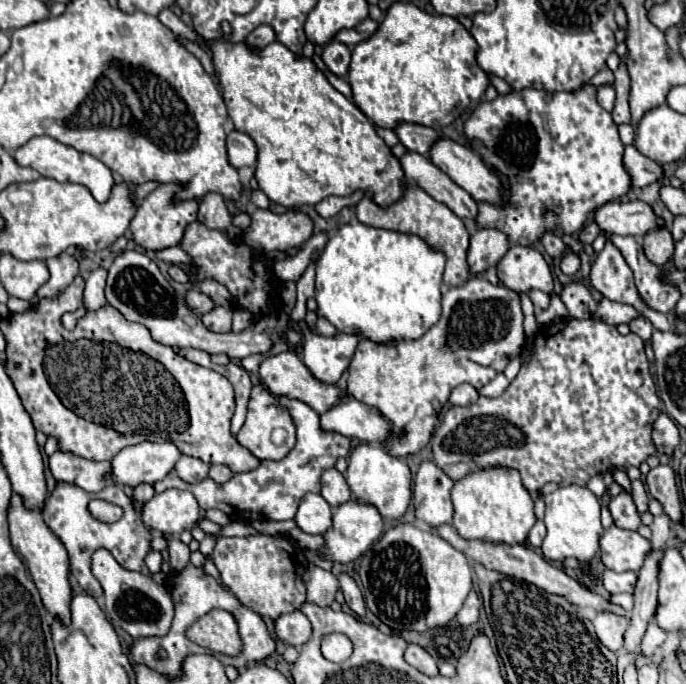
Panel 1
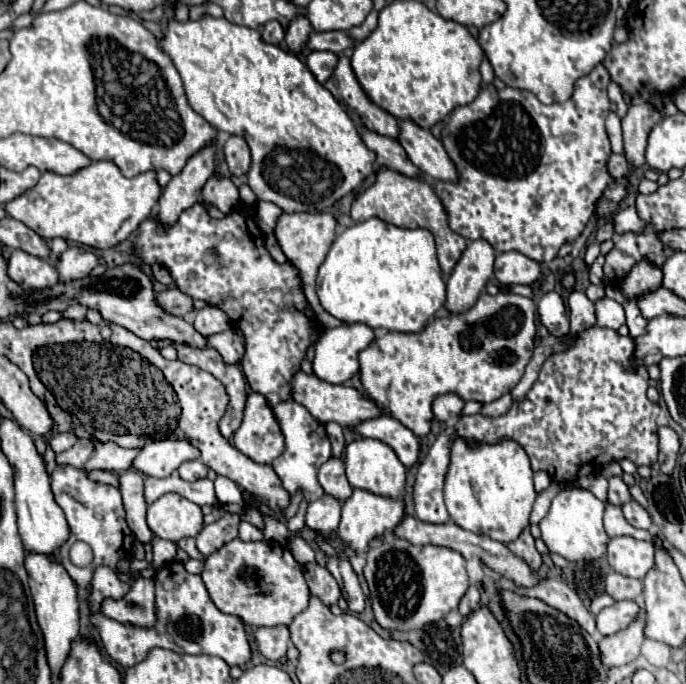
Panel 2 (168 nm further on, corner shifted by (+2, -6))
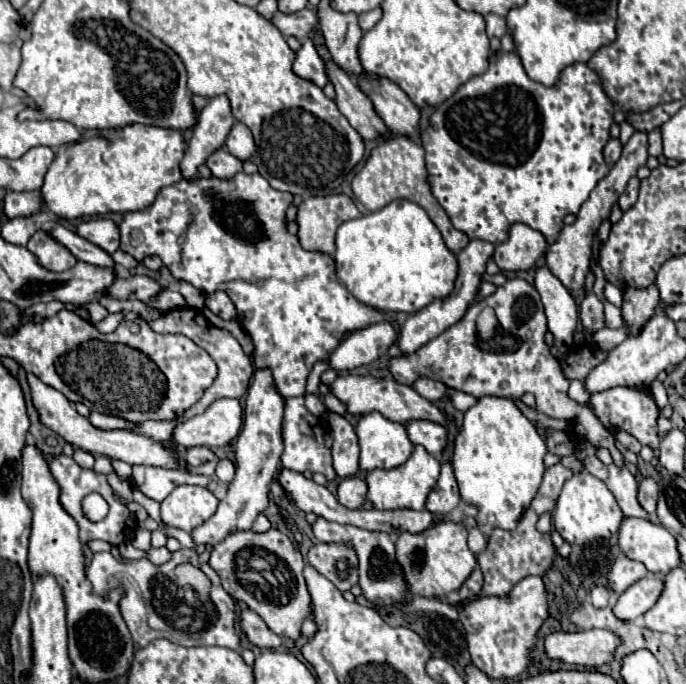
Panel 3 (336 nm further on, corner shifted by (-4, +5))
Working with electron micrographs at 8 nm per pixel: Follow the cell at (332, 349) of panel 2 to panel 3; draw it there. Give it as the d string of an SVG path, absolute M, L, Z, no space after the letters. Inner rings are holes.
M372 323L364 329L358 329L358 331L352 331L352 333L346 333L338 347L330 353L330 367L336 369L336 371L352 371L352 369L358 369L362 365L368 365L372 361L376 361L378 357L386 355L388 353L388 347L396 341L396 329L390 325L390 323Z

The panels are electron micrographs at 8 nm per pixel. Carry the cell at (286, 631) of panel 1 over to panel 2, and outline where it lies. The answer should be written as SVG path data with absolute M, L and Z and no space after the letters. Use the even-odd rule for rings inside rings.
M286 626L276 628L256 628L254 638L258 644L258 652L268 660L280 660L286 656L290 644L290 632Z

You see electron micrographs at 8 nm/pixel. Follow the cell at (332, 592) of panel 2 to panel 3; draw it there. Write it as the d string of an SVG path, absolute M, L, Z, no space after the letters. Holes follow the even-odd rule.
M318 543L308 551L308 563L340 591L352 589L358 583L356 553L348 545Z

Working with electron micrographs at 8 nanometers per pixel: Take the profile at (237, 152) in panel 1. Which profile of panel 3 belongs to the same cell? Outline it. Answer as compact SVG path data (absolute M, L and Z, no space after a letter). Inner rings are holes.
M236 121L234 127L230 129L228 139L226 139L226 149L228 149L228 153L232 153L234 157L238 157L240 161L250 159L250 155L256 151L252 131L244 123Z

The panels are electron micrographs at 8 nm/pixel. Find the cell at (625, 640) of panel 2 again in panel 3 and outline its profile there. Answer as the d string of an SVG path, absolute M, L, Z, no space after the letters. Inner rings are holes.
M590 629L582 633L552 633L546 637L546 655L566 663L598 667L614 659L622 637L610 629Z

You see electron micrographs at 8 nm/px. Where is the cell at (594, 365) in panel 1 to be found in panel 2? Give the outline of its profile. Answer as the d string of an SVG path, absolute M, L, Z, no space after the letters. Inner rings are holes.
M588 328L578 334L576 342L558 354L552 354L530 392L522 402L514 402L510 412L498 418L488 418L482 414L464 416L456 422L456 434L466 440L478 442L498 442L500 438L516 440L530 456L532 470L544 470L554 482L574 482L580 476L588 476L600 470L610 460L628 458L636 466L650 466L658 456L658 426L656 416L660 412L658 404L652 404L646 396L648 372L646 368L630 370L630 356L634 354L634 338L620 336L616 330L608 328Z

